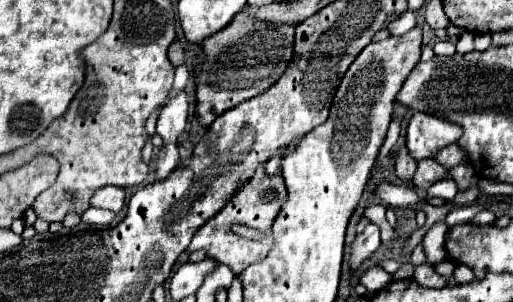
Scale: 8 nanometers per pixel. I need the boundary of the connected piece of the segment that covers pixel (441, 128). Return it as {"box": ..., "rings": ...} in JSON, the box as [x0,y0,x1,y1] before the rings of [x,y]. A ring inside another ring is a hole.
{"box":[406,113,462,161],"rings":[[[414,113],[414,117],[408,123],[406,145],[410,149],[410,155],[420,161],[426,157],[434,157],[438,149],[456,143],[460,135],[462,127],[458,127],[456,123],[426,113]]]}

